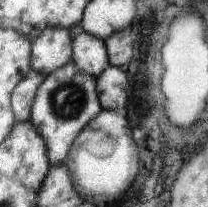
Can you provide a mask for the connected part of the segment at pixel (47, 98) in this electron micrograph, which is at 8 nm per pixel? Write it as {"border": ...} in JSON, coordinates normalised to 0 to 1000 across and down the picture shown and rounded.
{"border":[[[351,300],[221,362],[173,440],[139,585],[207,662],[231,720],[236,797],[303,797],[380,638],[495,531],[476,507],[462,372],[399,353]]]}

